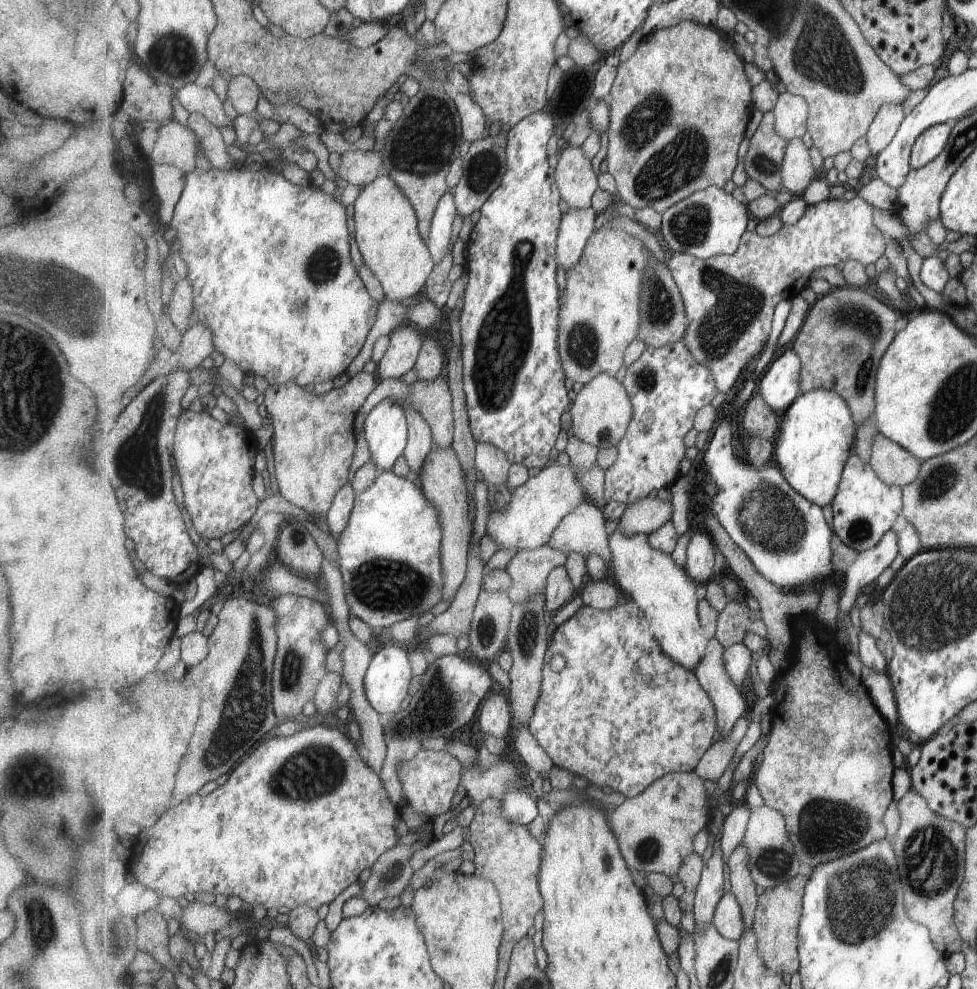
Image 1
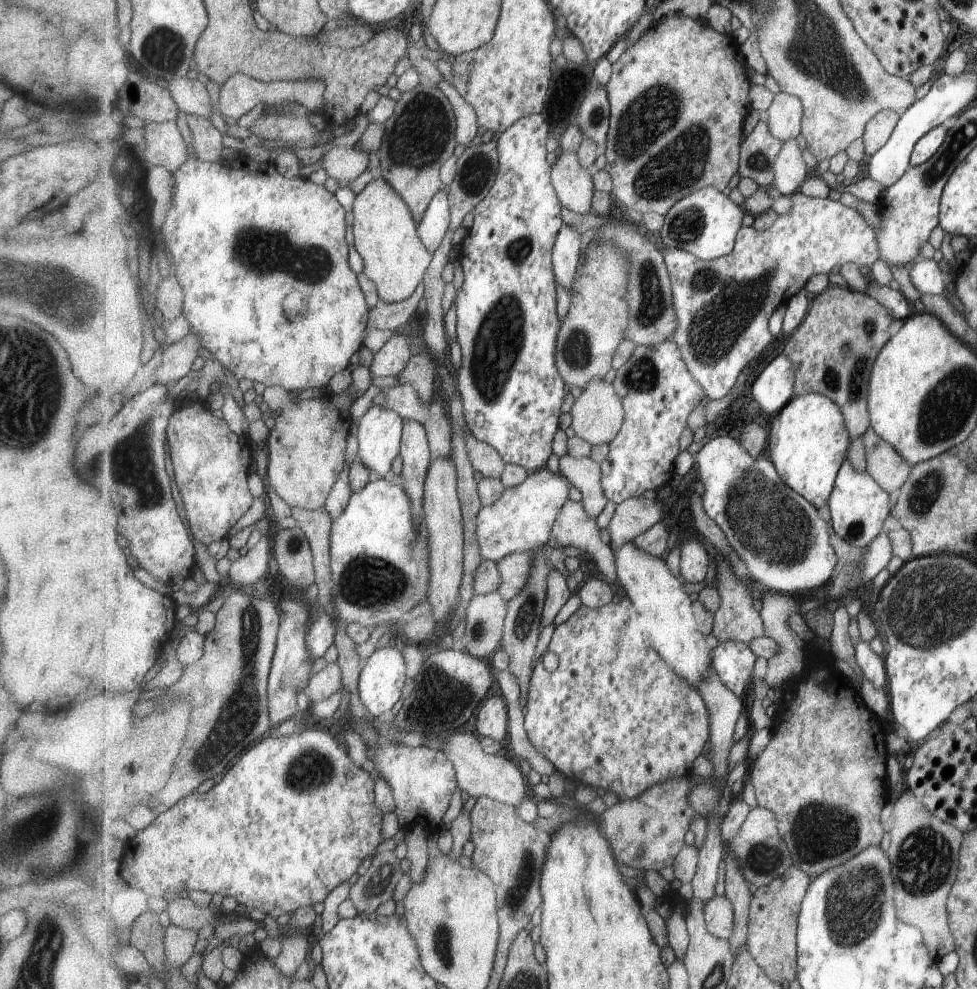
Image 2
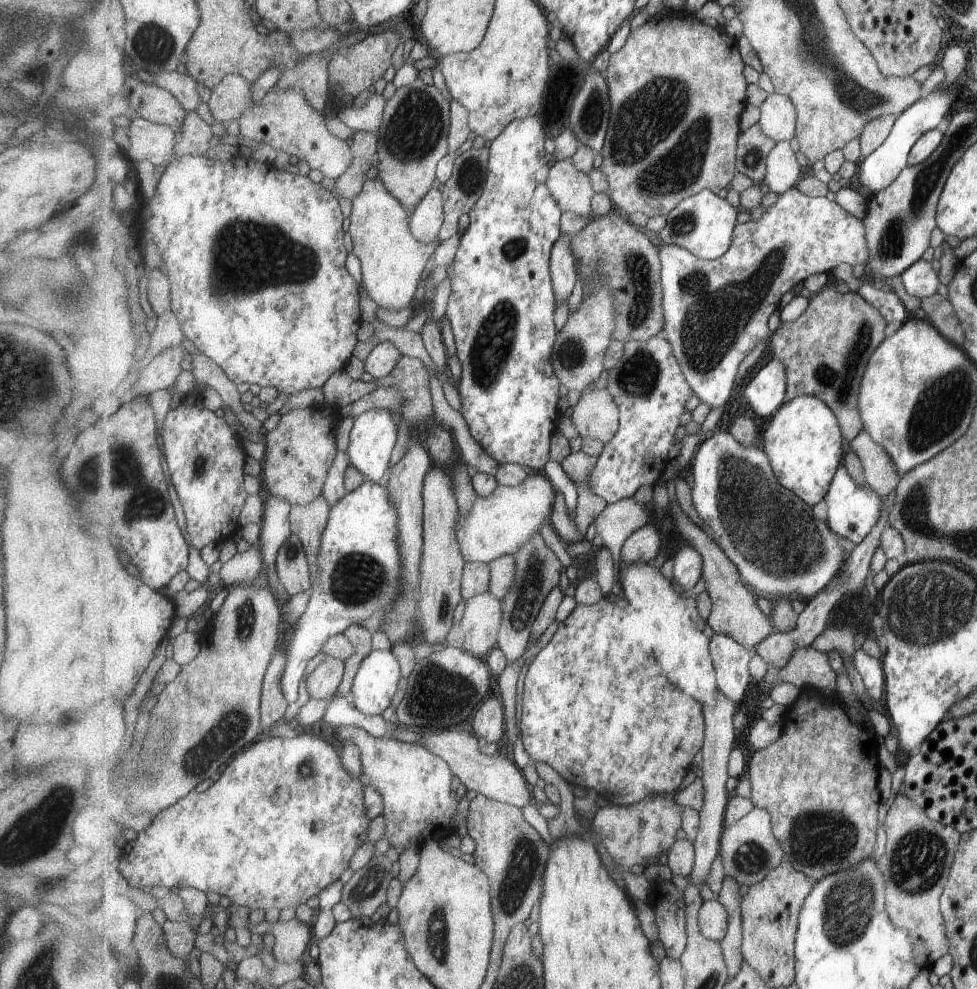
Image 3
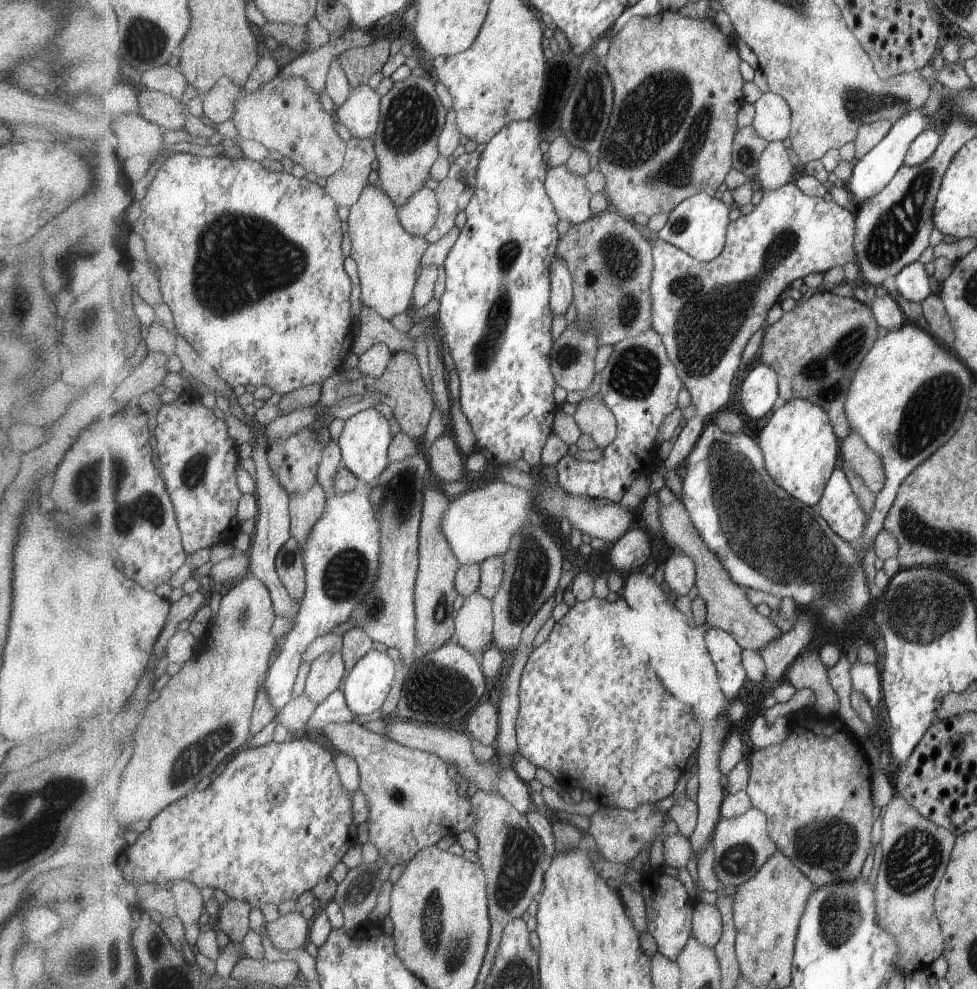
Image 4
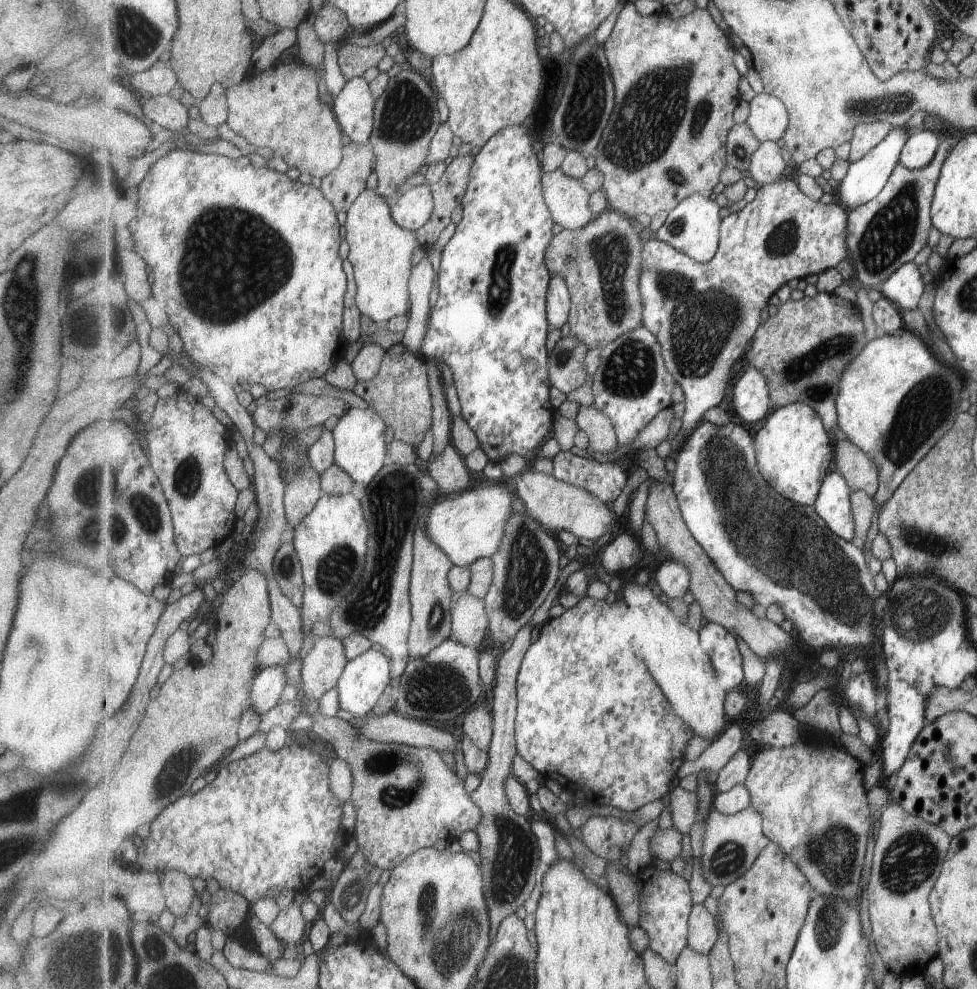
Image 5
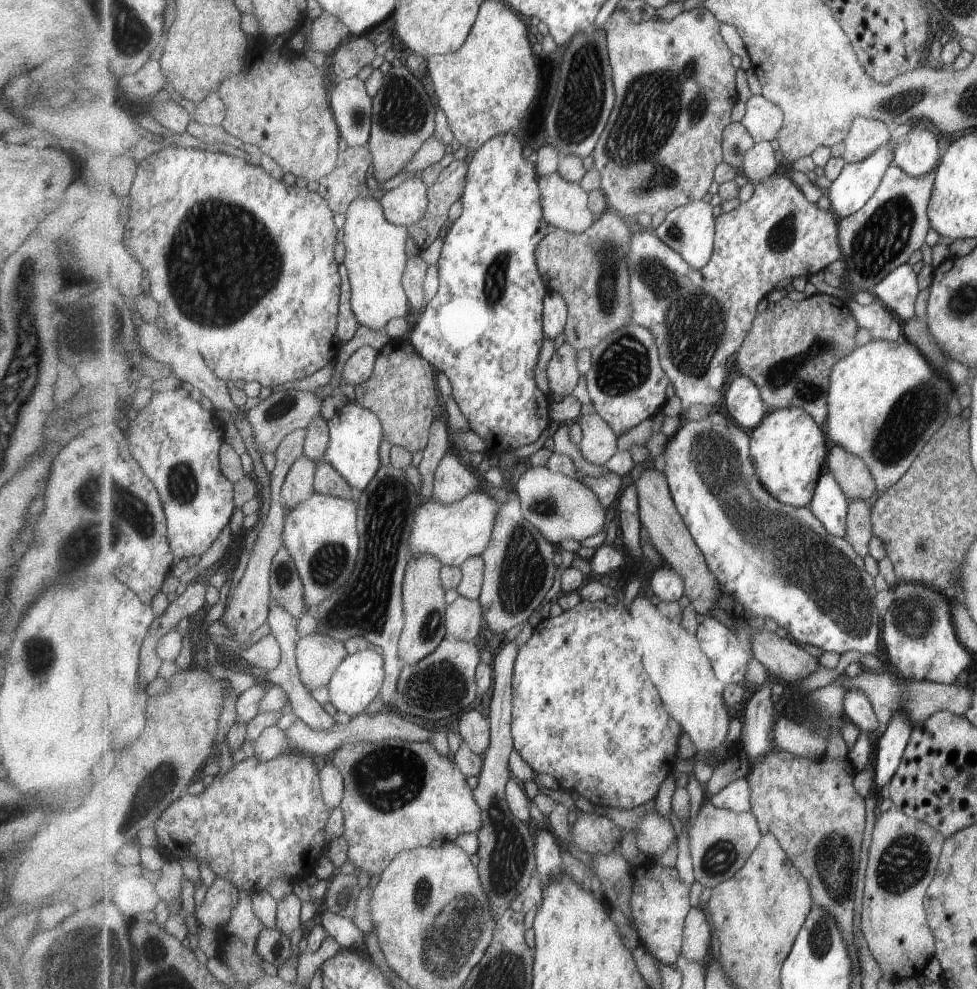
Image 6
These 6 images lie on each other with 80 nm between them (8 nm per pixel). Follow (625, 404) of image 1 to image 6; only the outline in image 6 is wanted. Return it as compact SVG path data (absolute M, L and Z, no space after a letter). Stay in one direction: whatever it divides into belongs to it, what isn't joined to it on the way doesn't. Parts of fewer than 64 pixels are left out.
M598 414L584 415L579 419L583 430L583 440L579 442L578 448L582 457L593 465L604 466L607 460L610 460L617 454L618 435L613 428Z

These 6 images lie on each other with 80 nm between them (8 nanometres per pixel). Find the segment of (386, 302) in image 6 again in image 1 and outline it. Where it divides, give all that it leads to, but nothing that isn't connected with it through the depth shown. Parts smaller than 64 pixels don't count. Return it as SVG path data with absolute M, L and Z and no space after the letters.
M386 173L363 186L354 206L359 251L363 261L383 283L386 298L405 302L419 297L436 262L428 242L420 233L415 207L404 190Z

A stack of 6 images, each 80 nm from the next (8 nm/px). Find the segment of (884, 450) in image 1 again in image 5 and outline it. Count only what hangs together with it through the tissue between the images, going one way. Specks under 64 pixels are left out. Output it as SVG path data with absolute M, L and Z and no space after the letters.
M838 437L835 440L834 468L845 476L852 492L867 492L875 497L880 486L880 471L873 458L857 448L847 437Z

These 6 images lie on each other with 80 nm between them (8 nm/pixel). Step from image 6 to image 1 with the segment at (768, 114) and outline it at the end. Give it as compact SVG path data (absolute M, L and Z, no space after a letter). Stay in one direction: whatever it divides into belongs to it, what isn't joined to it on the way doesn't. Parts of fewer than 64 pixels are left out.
M789 91L780 94L773 112L776 114L776 131L788 141L808 132L810 104L806 98Z

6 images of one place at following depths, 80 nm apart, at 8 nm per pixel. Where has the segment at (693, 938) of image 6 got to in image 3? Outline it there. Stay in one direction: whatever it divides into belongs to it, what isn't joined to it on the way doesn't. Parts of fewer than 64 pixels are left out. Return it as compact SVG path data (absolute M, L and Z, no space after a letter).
M713 898L702 904L700 927L707 938L722 941L728 935L728 924L728 910L719 898Z

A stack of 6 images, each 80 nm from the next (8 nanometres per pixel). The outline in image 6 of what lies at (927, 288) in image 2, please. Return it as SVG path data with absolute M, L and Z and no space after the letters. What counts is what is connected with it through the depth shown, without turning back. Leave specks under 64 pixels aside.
M903 264L893 270L871 292L874 298L880 299L902 322L914 316L913 300L917 296L917 282L911 267Z

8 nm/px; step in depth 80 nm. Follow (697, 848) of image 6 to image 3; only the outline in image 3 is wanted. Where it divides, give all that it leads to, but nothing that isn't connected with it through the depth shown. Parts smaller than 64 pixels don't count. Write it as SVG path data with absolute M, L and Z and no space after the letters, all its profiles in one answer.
M755 807L733 826L724 829L721 837L720 855L724 862L726 876L735 877L741 884L746 884L749 887L764 881L765 877L778 866L781 866L781 863L787 858L782 842L777 840L776 834L773 832L772 814L768 810L759 807Z

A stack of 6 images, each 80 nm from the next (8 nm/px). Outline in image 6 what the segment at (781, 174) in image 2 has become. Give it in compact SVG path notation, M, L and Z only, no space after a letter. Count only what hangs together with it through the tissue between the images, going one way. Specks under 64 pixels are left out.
M770 141L757 143L746 153L741 175L747 177L755 186L770 178L779 168L777 151Z

